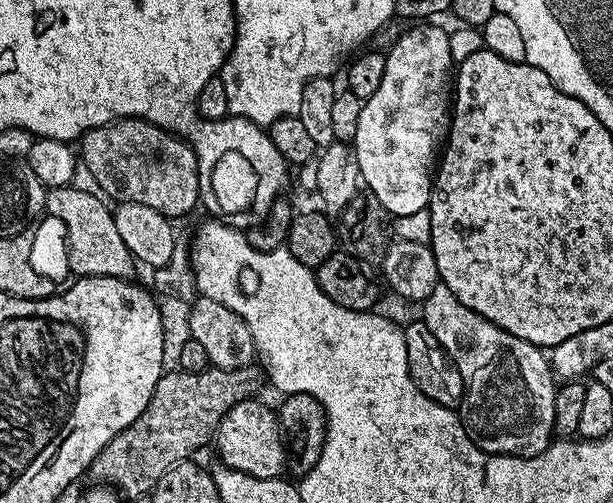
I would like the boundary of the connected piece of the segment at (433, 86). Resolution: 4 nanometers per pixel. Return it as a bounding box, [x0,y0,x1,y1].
[352,23,456,218]

